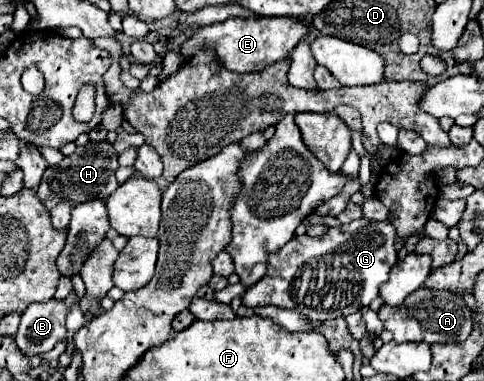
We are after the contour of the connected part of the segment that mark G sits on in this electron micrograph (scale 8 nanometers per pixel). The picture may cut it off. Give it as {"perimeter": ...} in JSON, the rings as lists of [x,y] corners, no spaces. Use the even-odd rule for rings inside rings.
{"perimeter":[[[353,220],[337,228],[327,228],[321,238],[295,236],[289,246],[269,256],[265,278],[255,282],[243,294],[243,304],[297,308],[309,320],[335,320],[353,314],[371,304],[379,296],[379,286],[389,278],[389,270],[397,264],[395,228],[391,222]]]}

